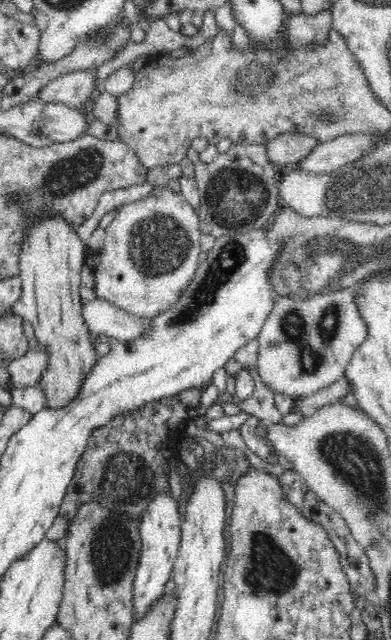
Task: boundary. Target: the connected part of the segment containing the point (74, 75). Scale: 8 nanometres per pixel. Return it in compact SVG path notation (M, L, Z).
M94 69L75 70L52 79L38 96L44 103L63 103L74 108L87 105L97 94Z

